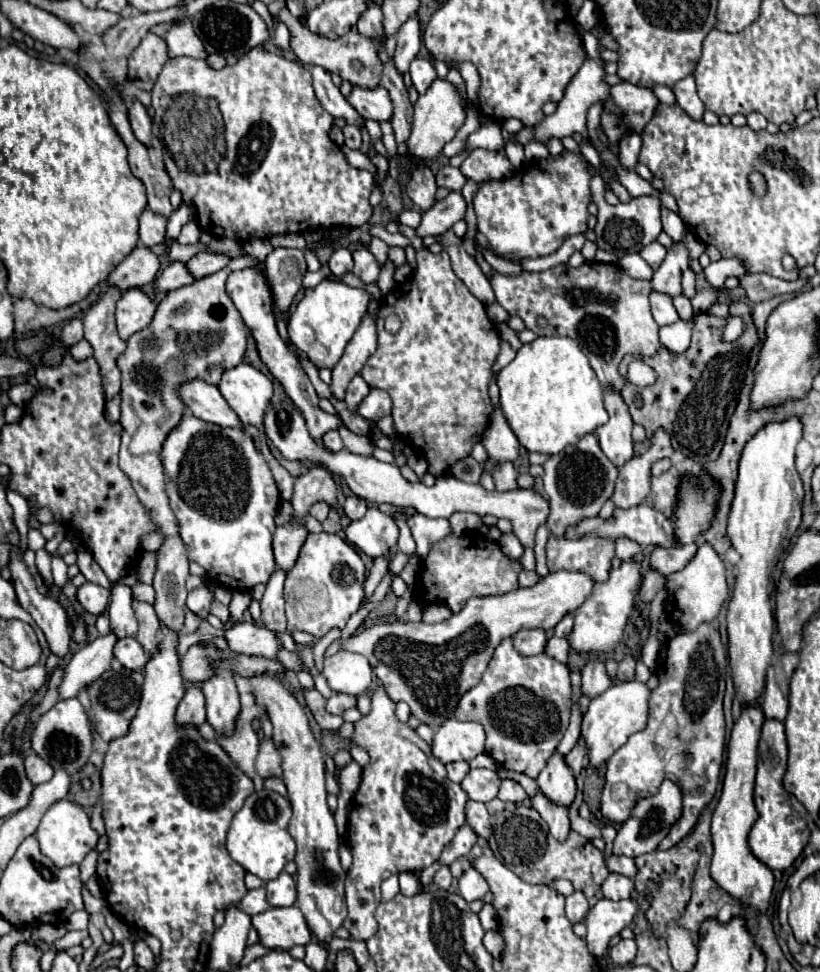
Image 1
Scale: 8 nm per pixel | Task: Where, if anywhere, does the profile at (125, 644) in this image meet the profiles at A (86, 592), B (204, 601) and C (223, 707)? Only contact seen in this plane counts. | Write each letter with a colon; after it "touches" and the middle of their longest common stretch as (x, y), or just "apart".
A: apart
B: apart
C: apart

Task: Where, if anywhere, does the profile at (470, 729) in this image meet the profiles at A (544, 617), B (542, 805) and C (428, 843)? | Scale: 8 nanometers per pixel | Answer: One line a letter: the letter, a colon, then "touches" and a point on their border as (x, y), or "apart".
A: touches (444, 721)
B: apart
C: touches (435, 756)

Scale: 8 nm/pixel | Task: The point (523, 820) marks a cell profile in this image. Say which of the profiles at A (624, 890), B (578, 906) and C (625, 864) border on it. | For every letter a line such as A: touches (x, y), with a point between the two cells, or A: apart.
A: touches (602, 883)
B: touches (582, 893)
C: touches (607, 867)

